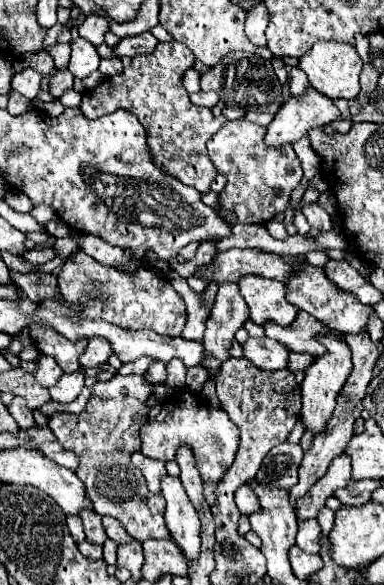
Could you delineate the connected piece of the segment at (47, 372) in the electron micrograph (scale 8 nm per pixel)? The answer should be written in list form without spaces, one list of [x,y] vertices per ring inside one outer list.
[[[42,355],[39,360],[37,360],[37,372],[33,374],[35,380],[45,386],[45,388],[51,388],[55,386],[55,382],[59,382],[63,374],[63,370],[57,366],[54,358],[51,356]]]

